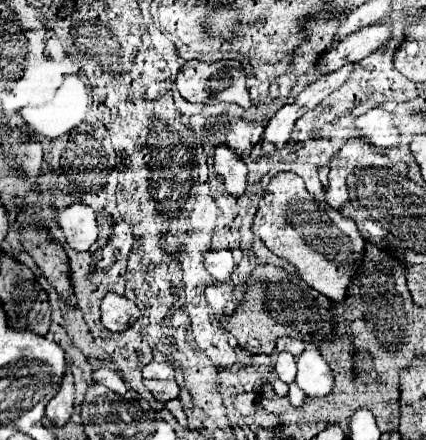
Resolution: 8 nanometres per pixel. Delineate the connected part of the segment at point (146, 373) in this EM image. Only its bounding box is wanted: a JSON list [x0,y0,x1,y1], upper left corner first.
[143,363,175,379]

